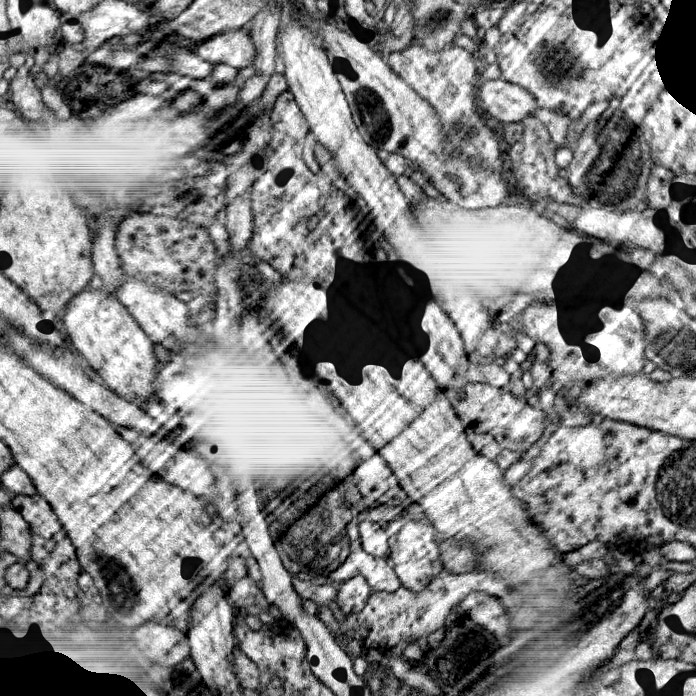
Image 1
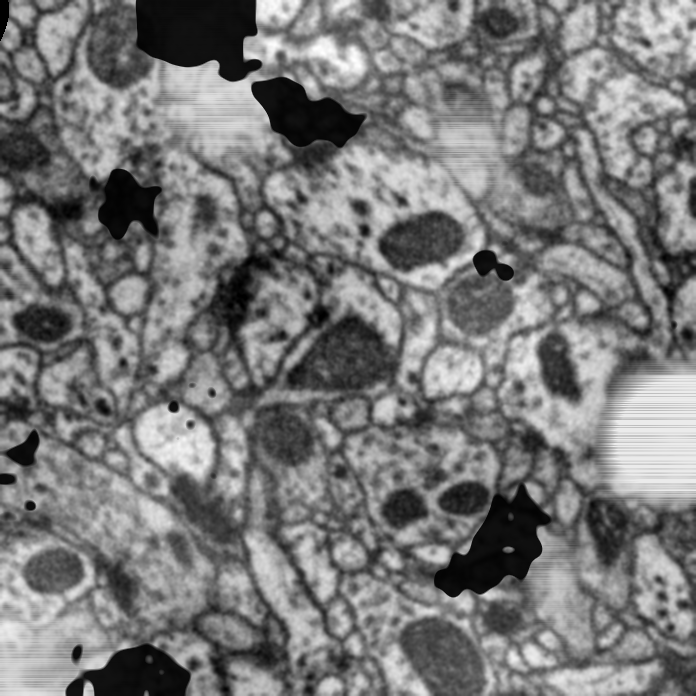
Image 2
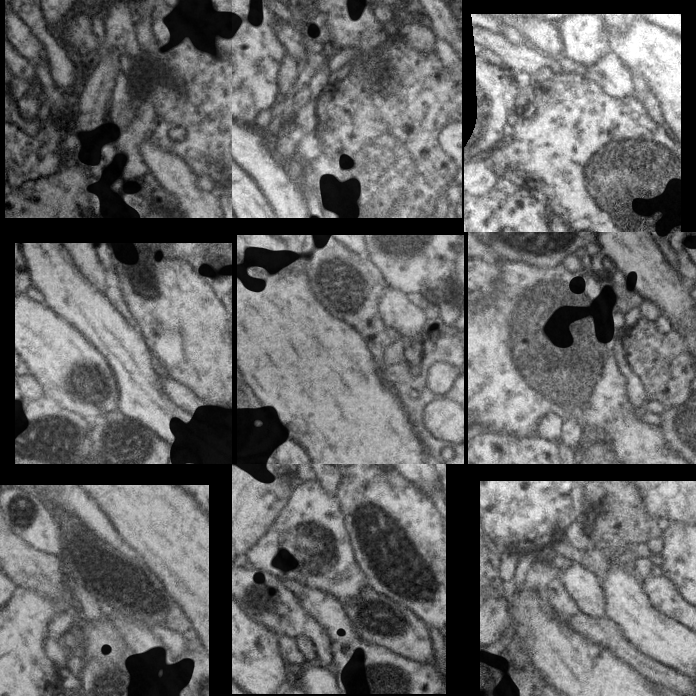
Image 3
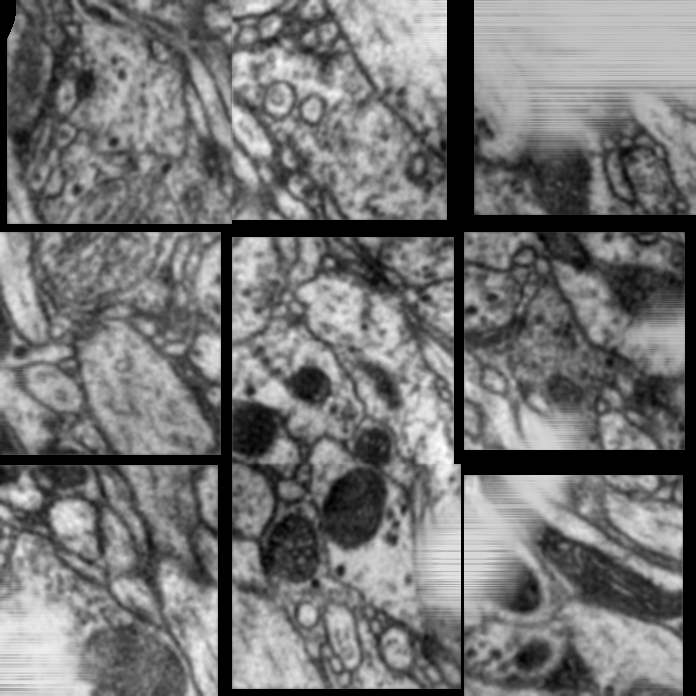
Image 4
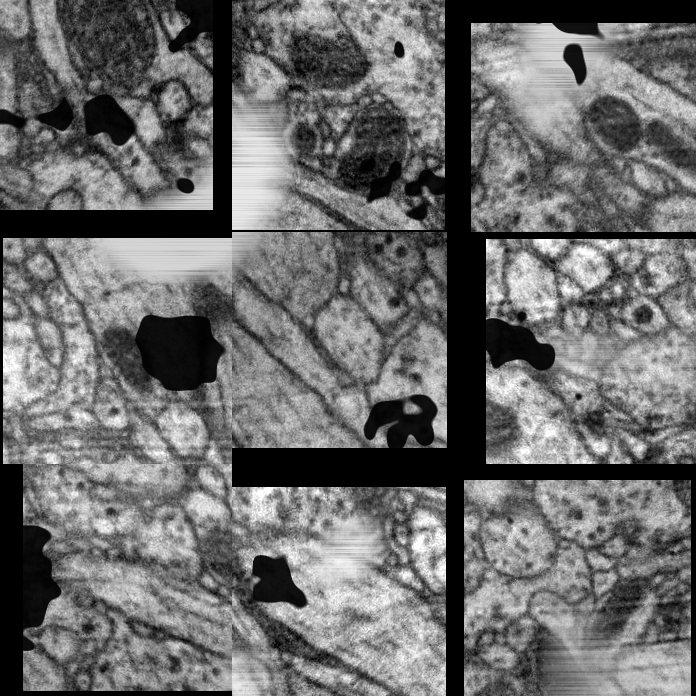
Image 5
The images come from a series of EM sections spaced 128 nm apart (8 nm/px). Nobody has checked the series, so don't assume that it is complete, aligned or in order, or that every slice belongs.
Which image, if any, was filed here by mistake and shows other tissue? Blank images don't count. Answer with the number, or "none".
2

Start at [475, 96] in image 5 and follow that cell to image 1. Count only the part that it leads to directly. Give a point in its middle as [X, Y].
[235, 48]

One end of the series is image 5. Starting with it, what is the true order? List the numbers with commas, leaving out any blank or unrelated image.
5, 1, 3, 4

